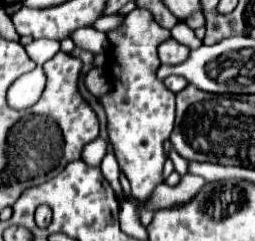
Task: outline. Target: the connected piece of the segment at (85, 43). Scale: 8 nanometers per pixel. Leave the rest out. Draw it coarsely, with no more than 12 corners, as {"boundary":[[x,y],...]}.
{"boundary":[[95,28],[77,30],[73,40],[93,54],[107,54],[107,34]]}

